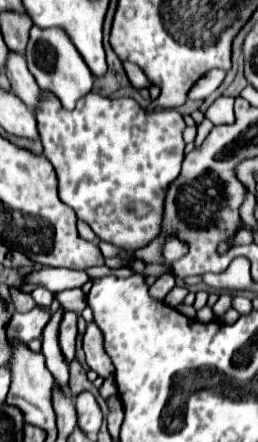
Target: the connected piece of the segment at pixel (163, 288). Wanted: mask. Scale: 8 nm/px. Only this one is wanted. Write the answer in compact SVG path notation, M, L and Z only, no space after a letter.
M163 274L161 278L157 278L157 282L149 288L151 296L157 300L163 300L171 290L175 288L175 278L171 274Z

